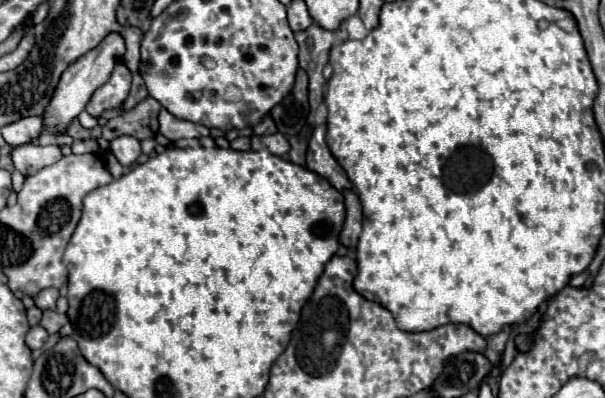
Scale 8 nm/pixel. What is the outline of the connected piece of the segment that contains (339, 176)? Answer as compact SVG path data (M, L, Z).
M317 126L311 140L309 140L309 148L307 148L307 168L311 172L317 172L319 176L327 178L329 184L333 188L337 188L339 192L343 190L353 190L351 182L347 180L347 174L343 172L343 168L337 164L337 160L333 158L333 154L329 152L327 144L325 144L325 126Z

